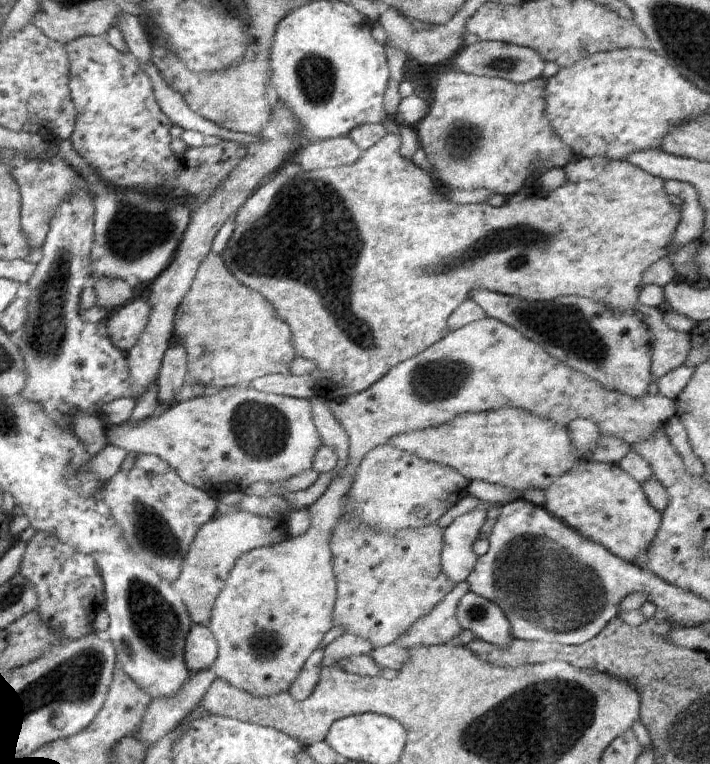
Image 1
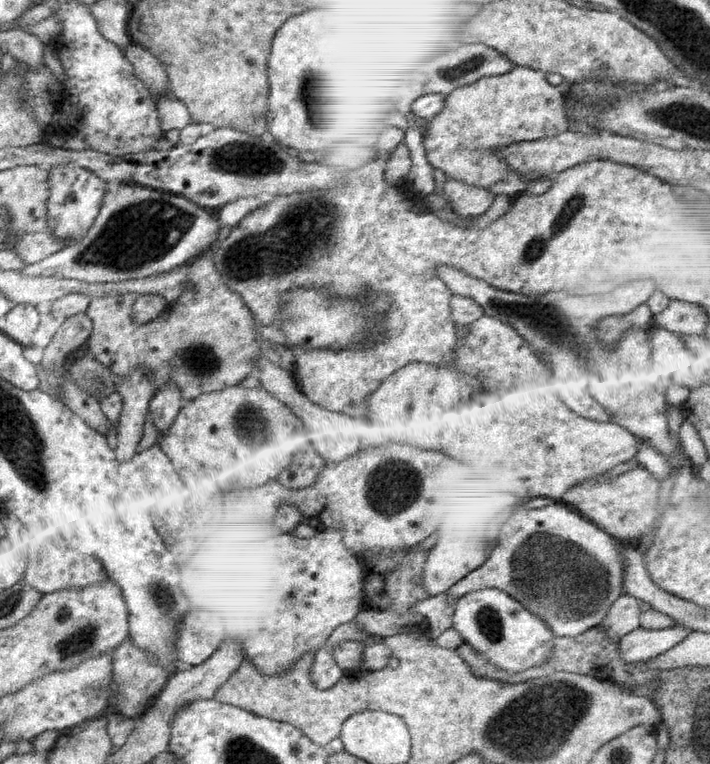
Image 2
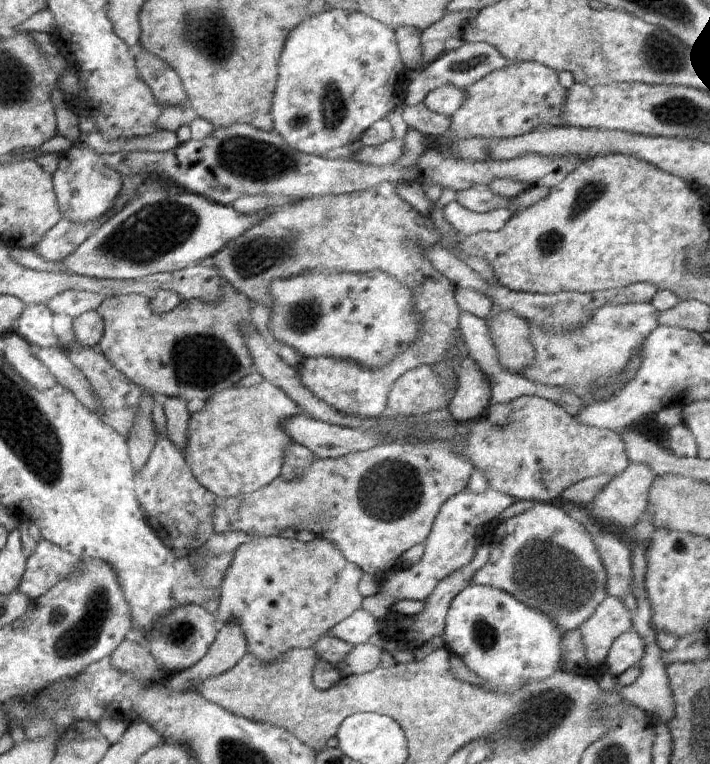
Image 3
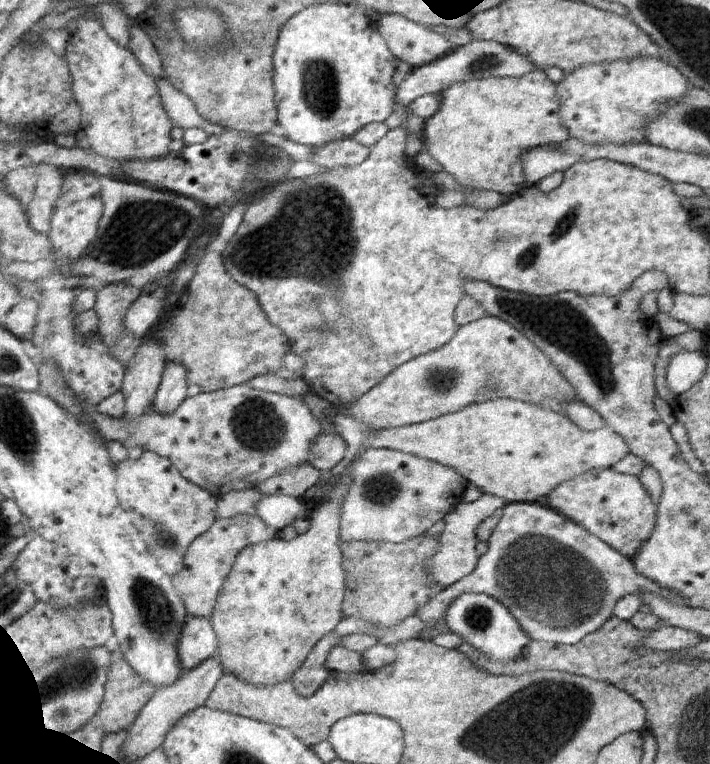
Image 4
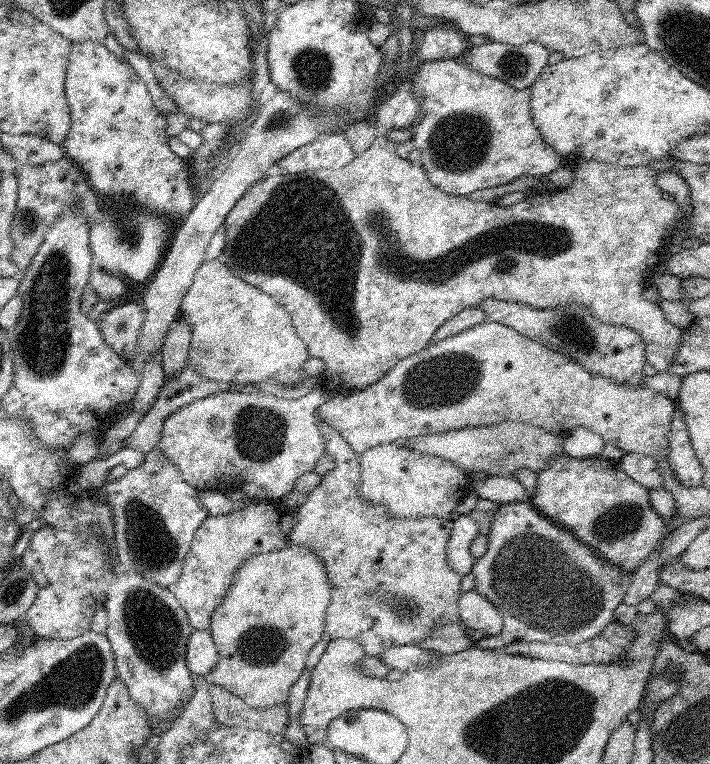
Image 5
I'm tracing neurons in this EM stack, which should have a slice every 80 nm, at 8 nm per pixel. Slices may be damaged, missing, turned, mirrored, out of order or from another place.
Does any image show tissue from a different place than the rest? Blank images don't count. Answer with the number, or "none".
none

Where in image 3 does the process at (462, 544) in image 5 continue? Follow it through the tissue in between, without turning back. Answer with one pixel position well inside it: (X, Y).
(469, 519)

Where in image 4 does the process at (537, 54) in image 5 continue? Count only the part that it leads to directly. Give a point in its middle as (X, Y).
(480, 59)

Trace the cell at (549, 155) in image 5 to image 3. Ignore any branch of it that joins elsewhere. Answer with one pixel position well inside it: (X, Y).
(525, 98)

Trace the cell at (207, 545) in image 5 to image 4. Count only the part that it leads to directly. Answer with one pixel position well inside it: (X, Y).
(205, 576)

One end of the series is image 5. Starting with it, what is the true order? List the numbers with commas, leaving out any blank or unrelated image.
5, 1, 4, 2, 3

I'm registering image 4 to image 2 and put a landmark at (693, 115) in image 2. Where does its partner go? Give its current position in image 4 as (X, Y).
(700, 113)

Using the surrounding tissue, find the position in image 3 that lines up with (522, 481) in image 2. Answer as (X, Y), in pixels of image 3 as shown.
(515, 483)

